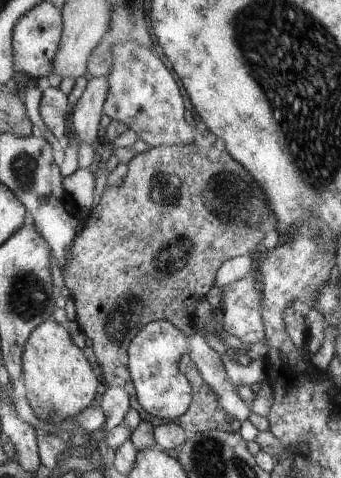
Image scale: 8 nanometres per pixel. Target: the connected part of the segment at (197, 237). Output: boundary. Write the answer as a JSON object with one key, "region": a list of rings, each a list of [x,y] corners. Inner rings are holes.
{"region":[[[217,140],[209,151],[202,150],[196,142],[152,147],[147,152],[132,155],[126,165],[123,184],[104,187],[101,200],[92,208],[83,230],[69,248],[69,262],[62,269],[64,286],[75,302],[76,321],[83,334],[91,340],[91,348],[101,364],[107,386],[123,386],[130,396],[130,406],[139,412],[142,420],[151,422],[154,427],[174,422],[188,434],[211,429],[225,431],[232,416],[219,408],[217,394],[201,378],[189,354],[183,355],[179,361],[179,368],[192,388],[187,412],[173,420],[163,420],[149,414],[136,397],[136,385],[127,368],[128,346],[141,328],[151,321],[166,320],[187,336],[195,334],[196,321],[191,320],[195,318],[193,310],[212,289],[217,288],[217,270],[230,258],[262,252],[265,234],[277,231],[275,214],[269,208],[268,198],[261,190],[260,183],[245,170],[245,166],[227,154],[223,140]]]}

